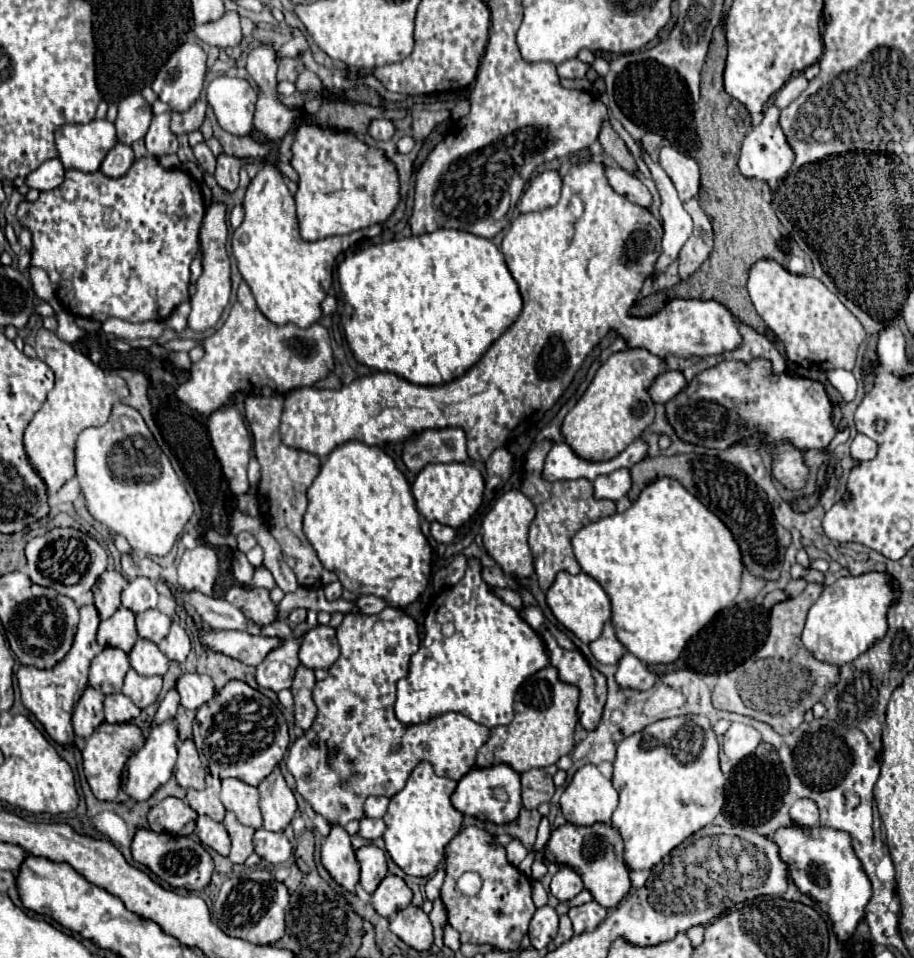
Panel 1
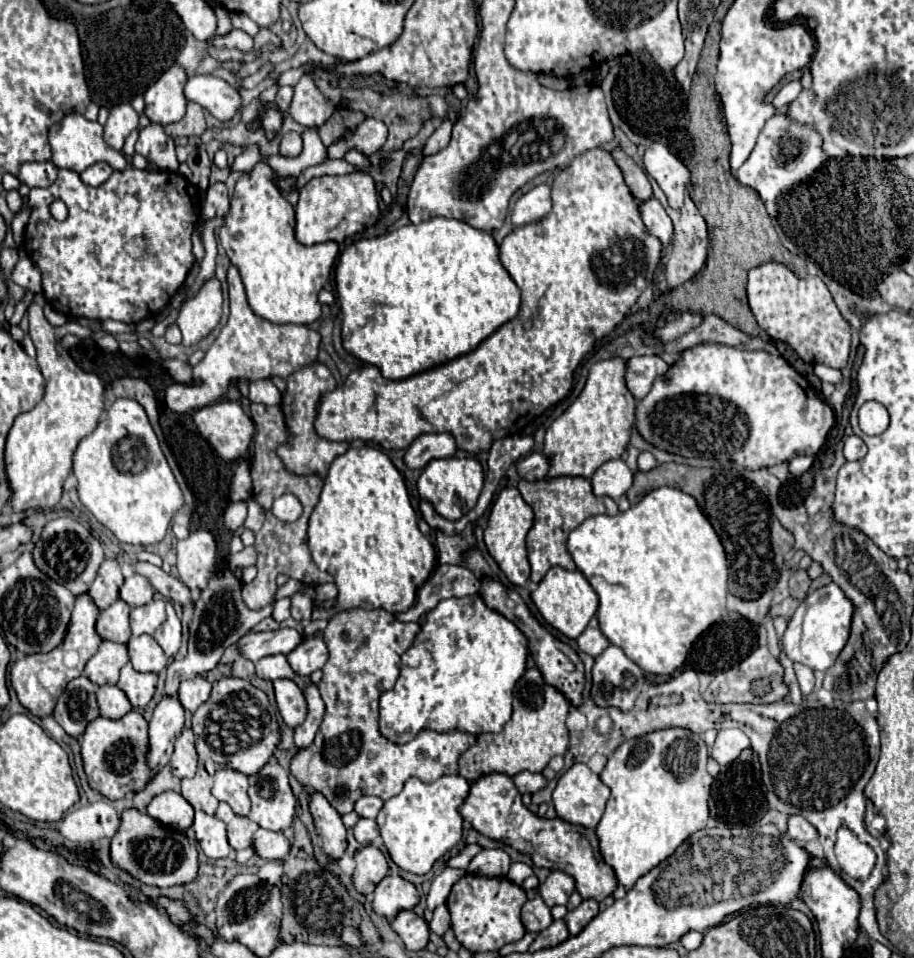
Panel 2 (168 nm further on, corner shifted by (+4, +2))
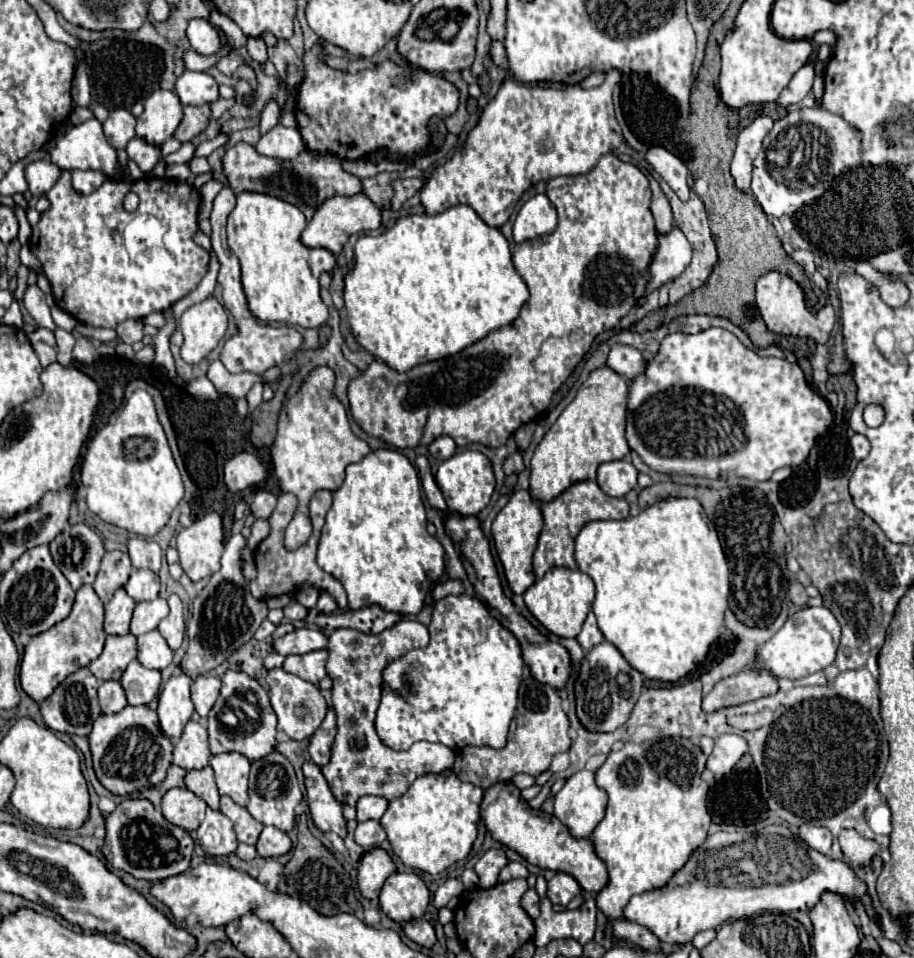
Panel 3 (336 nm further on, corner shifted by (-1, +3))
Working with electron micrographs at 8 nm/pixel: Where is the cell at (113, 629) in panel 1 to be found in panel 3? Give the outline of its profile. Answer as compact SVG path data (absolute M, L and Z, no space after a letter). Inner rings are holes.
M118 588L112 596L112 600L106 604L104 632L106 634L128 634L134 606L136 606L136 602L126 594L126 590Z

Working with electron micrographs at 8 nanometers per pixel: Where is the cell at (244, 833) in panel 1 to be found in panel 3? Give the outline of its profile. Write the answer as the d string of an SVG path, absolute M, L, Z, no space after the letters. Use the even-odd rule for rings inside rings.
M222 796L220 798L220 812L226 814L234 822L238 842L256 844L264 824L258 824L258 820L254 820L244 806L238 806L230 796Z

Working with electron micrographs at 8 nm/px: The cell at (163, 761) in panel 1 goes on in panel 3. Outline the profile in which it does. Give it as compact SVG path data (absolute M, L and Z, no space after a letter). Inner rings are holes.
M178 670L164 686L160 704L158 704L158 718L160 726L170 736L170 740L178 740L182 728L194 714L194 704L190 700L190 682L192 678Z

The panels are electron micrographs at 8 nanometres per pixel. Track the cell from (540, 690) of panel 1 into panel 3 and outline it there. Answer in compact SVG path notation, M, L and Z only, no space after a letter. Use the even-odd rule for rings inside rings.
M528 678L522 682L520 686L520 694L518 694L518 708L516 708L516 716L510 724L510 734L508 734L508 744L502 750L494 750L494 748L464 748L462 752L456 754L454 760L454 774L460 780L466 780L470 784L476 784L484 790L488 790L490 786L498 784L498 782L508 782L514 774L530 774L530 776L538 776L542 772L546 772L552 764L552 758L560 752L568 752L570 748L570 736L568 736L568 716L560 706L560 696L558 692L548 686L548 684L540 684L534 678Z

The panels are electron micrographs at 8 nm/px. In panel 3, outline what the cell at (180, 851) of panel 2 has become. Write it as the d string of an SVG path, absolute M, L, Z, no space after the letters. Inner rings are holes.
M128 798L122 800L114 812L110 812L106 816L106 842L102 846L102 854L108 860L108 864L112 868L120 868L126 870L128 874L132 874L134 878L142 878L142 880L164 880L166 876L174 876L178 872L184 872L190 866L190 856L194 850L194 840L190 838L190 834L174 824L170 824L162 812L158 812L150 800L144 798Z

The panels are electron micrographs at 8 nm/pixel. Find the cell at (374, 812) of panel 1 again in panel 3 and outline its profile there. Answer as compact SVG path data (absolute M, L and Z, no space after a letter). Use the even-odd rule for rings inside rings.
M362 796L356 804L356 820L380 820L388 808L388 800L382 796Z

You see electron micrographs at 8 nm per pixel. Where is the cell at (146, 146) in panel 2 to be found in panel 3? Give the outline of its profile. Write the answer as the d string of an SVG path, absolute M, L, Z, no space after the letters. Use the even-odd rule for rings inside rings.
M140 138L130 140L126 146L126 152L128 152L128 158L134 160L142 172L150 172L154 168L156 160L160 158L160 148L150 146Z

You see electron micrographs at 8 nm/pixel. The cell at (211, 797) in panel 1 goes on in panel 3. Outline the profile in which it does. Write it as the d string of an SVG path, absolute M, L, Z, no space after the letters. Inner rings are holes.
M206 766L202 770L188 770L184 784L186 784L188 790L192 790L196 796L200 796L212 810L218 810L220 796L218 796L214 772L212 772L210 766Z

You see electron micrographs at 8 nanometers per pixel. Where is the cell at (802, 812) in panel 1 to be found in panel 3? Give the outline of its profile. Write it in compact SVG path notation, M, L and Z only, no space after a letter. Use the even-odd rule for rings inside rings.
M802 824L800 828L800 838L814 850L822 852L822 854L830 854L830 846L832 846L832 832L828 828L820 828L820 826L810 826L810 824Z

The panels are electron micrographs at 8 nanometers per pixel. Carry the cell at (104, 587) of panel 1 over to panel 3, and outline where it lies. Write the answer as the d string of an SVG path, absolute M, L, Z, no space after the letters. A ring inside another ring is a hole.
M120 550L106 552L102 556L102 566L94 582L94 590L100 596L100 600L108 602L110 596L126 584L126 580L130 578L130 572L132 572L132 562L126 556L126 552L120 552Z

